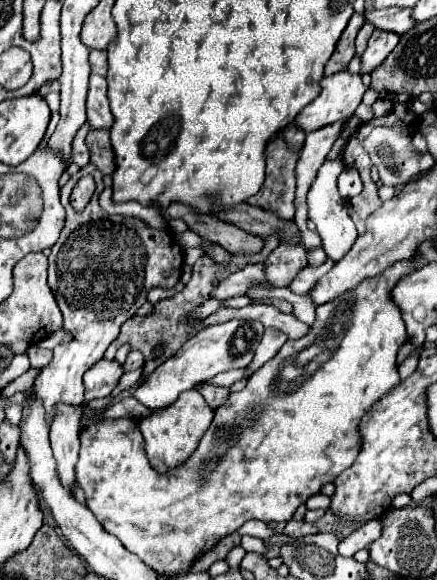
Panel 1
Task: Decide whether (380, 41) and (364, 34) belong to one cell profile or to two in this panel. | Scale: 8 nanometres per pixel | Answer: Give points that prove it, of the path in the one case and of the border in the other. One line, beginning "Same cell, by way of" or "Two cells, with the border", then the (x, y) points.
Two cells, with the border (361, 56), (366, 50), (368, 41), (375, 29)

